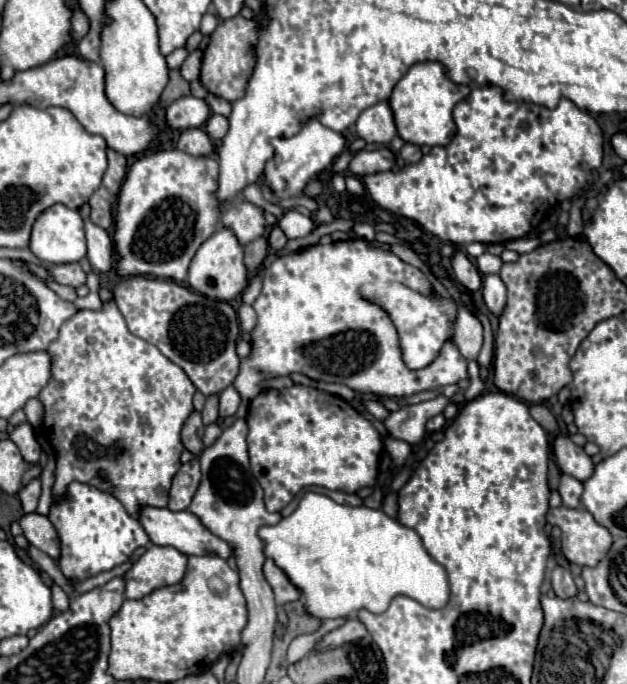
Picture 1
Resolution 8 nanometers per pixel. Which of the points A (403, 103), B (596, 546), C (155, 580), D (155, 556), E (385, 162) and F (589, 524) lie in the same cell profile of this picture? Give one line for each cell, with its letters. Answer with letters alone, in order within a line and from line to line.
A
B F
C D
E

